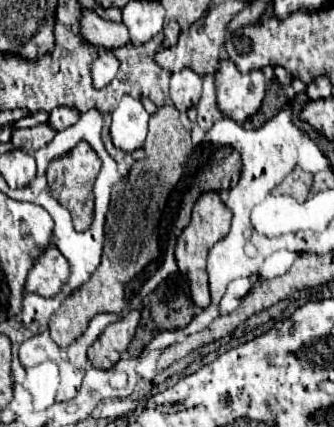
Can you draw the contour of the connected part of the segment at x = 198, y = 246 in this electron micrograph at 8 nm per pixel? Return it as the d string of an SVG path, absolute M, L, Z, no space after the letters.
M210 190L204 192L198 202L194 204L192 210L192 220L190 224L182 230L178 244L176 244L176 262L180 266L180 272L188 276L190 280L190 292L192 292L192 300L196 306L206 308L210 304L210 290L208 290L208 274L206 274L206 256L208 250L228 234L230 230L230 222L232 222L232 212L226 208L226 204L220 200L220 194Z

